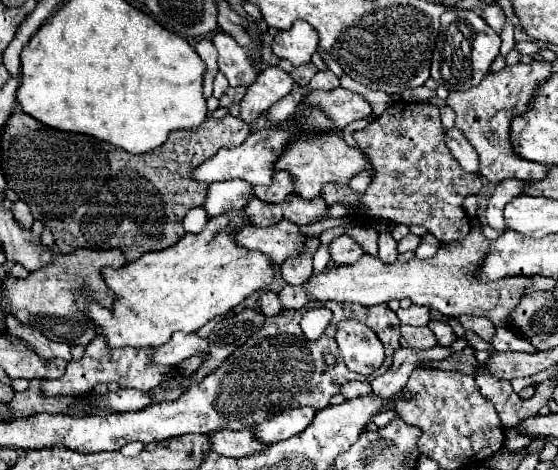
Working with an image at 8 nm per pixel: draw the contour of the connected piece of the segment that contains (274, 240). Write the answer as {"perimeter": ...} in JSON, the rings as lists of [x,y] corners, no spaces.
{"perimeter":[[[281,220],[267,228],[243,226],[231,232],[231,238],[241,248],[265,254],[273,264],[283,264],[289,256],[295,256],[303,246],[303,238],[299,236],[299,226],[287,220]]]}

